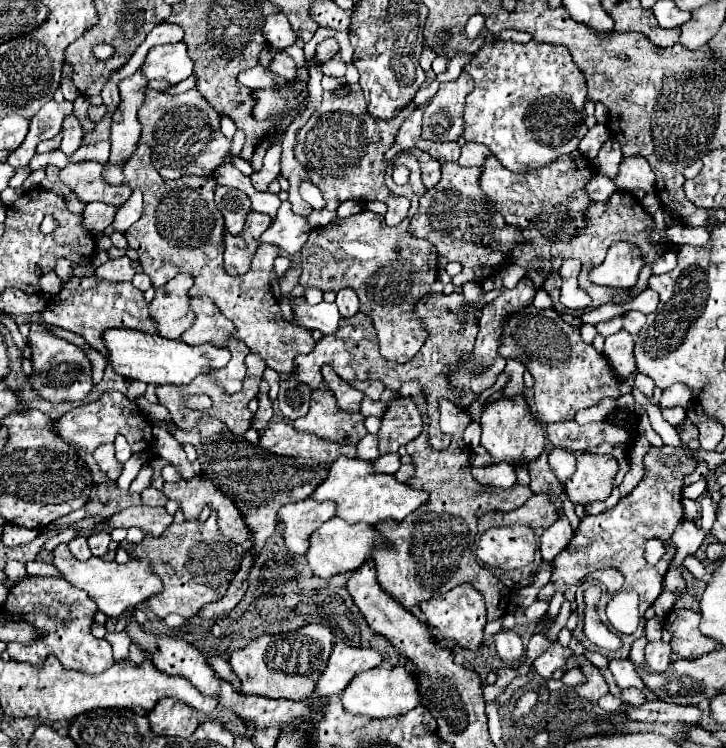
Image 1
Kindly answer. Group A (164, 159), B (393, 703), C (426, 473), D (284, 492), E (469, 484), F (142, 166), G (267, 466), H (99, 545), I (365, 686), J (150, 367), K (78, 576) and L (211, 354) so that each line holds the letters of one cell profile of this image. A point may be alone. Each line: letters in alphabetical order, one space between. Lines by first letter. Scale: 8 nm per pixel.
A
B I
C E
D G
F
H
J L
K

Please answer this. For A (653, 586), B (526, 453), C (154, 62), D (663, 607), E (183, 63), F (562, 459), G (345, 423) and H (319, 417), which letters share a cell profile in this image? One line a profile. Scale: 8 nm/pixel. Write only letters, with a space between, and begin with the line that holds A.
A
B
C E
D
F
G H

